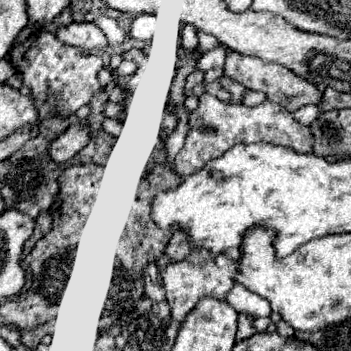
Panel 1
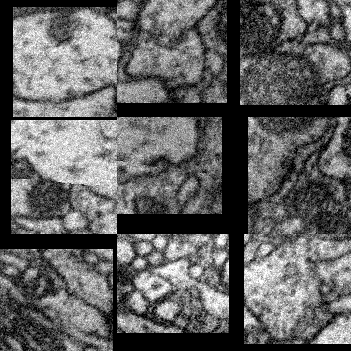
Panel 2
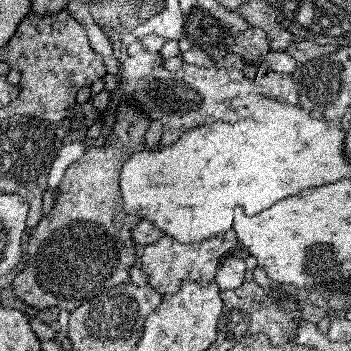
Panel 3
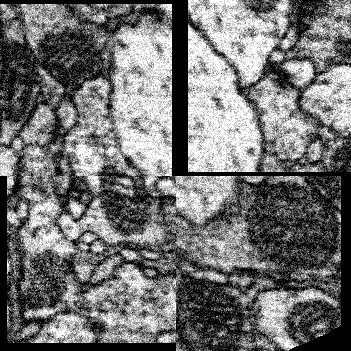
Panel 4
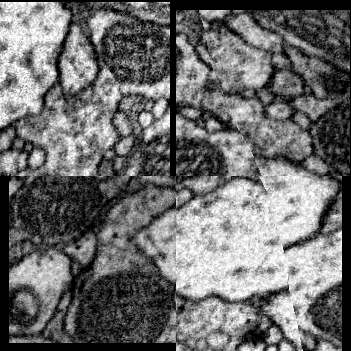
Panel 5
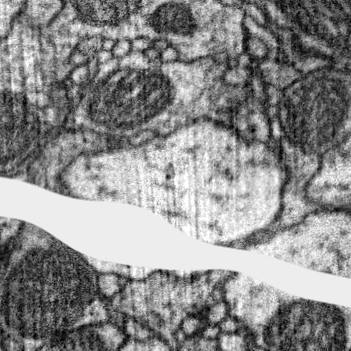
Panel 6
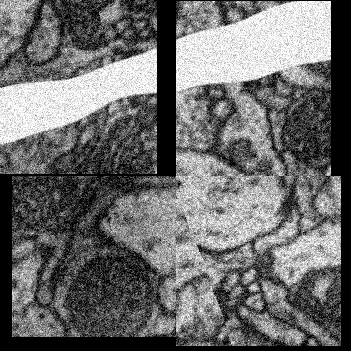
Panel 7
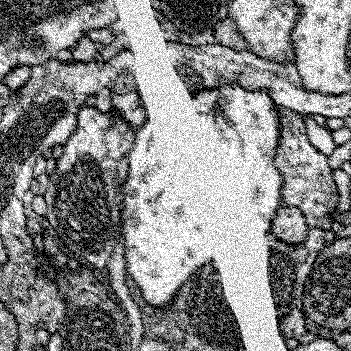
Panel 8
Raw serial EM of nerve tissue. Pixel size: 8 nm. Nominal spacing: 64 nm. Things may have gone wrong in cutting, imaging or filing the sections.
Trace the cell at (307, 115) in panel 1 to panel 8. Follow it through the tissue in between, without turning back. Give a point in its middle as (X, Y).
(105, 98)

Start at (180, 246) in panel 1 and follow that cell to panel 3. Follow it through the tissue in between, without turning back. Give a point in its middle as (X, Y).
(144, 234)

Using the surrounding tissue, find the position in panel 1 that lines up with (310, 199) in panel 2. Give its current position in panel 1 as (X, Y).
(28, 186)

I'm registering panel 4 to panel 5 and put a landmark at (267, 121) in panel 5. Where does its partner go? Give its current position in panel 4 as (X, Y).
(80, 131)

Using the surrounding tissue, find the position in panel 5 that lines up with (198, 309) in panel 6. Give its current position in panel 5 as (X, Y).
(255, 330)

